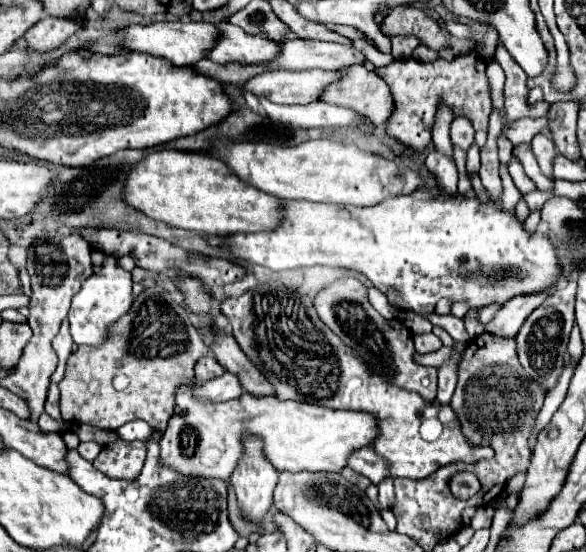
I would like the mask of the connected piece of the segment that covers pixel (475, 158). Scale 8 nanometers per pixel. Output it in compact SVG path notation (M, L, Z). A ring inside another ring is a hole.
M475 142L471 144L471 148L467 151L467 161L466 161L466 170L467 175L470 178L470 175L474 172L478 173L480 168L480 149Z

